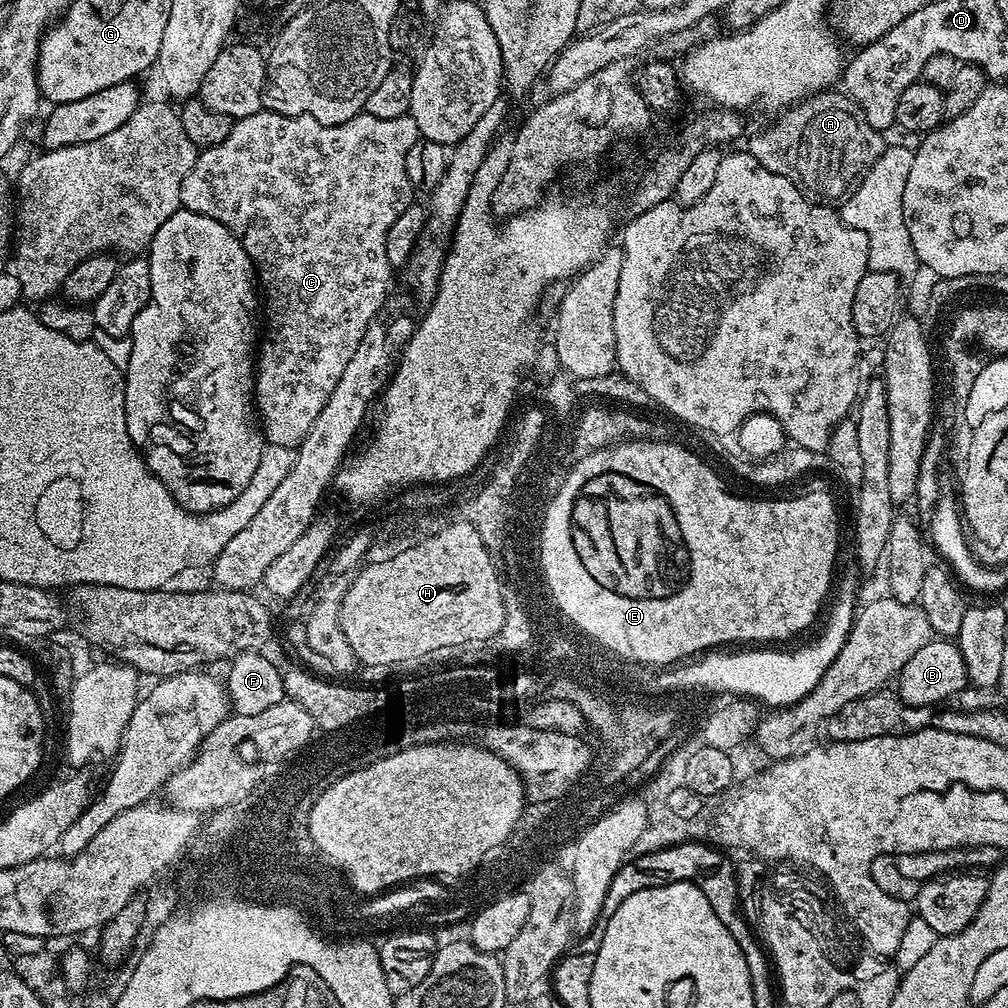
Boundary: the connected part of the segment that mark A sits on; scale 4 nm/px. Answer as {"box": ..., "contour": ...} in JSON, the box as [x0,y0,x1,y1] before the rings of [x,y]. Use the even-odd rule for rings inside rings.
{"box":[746,90,886,205],"contour":[[[840,90],[813,92],[811,96],[804,97],[792,107],[783,109],[777,116],[780,117],[769,128],[762,129],[749,144],[746,144],[746,151],[758,158],[758,162],[762,162],[766,170],[789,180],[814,204],[839,205],[868,173],[870,166],[878,162],[886,147],[885,133],[870,126],[870,122],[866,122],[866,114],[862,114],[858,105]]]}

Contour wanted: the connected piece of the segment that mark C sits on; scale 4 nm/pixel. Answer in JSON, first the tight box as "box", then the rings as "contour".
{"box":[181,110,421,450],"contour":[[[261,110],[235,121],[230,134],[218,142],[218,146],[203,149],[197,155],[190,174],[186,174],[182,182],[181,205],[192,212],[206,214],[206,218],[214,218],[214,222],[222,222],[222,226],[226,226],[226,230],[238,238],[242,250],[246,250],[256,270],[258,288],[262,293],[262,339],[256,356],[254,408],[268,444],[293,450],[300,447],[310,434],[310,426],[314,426],[314,418],[322,414],[322,406],[326,406],[330,394],[334,394],[338,378],[342,378],[354,350],[358,350],[358,342],[362,342],[362,334],[366,334],[366,328],[389,299],[388,287],[392,284],[394,270],[386,258],[386,230],[390,230],[398,214],[402,214],[402,210],[413,203],[414,189],[410,178],[406,178],[406,154],[410,154],[410,146],[414,146],[414,142],[419,139],[421,135],[418,126],[408,114],[398,118],[376,118],[361,114],[341,124],[326,126],[309,116],[283,116]]]}

